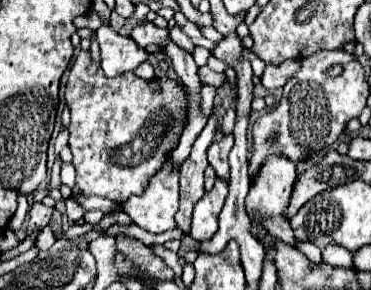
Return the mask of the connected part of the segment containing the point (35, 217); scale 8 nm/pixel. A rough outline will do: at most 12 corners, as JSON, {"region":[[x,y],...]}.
{"region":[[35,202],[29,210],[29,234],[35,228],[45,228],[53,208]]}

